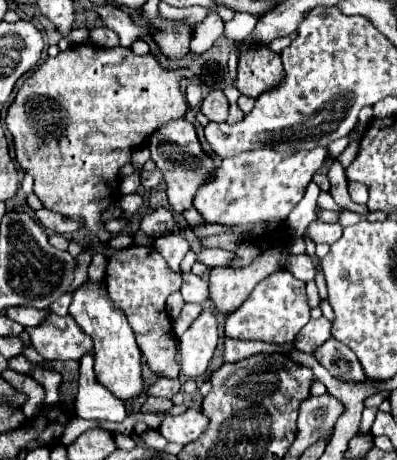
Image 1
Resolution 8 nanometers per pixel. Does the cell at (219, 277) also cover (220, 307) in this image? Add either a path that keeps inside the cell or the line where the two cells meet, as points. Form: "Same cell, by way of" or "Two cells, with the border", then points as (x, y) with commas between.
Same cell, by way of (219, 292)

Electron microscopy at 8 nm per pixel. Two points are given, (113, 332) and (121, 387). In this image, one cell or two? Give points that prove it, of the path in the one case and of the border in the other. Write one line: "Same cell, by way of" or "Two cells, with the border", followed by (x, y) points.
Same cell, by way of (125, 358)

